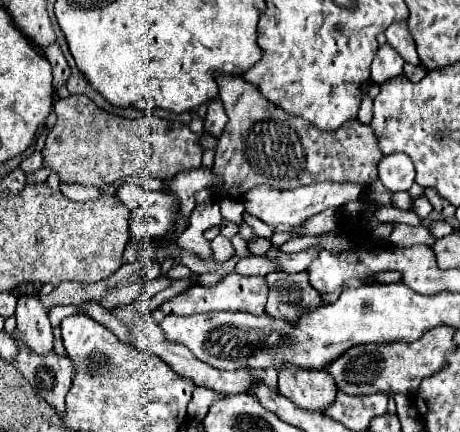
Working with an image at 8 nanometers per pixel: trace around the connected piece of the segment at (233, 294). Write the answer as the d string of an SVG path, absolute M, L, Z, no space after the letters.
M229 274L219 284L213 286L201 286L193 284L189 290L181 292L179 296L171 298L169 302L161 304L159 308L165 314L177 314L177 316L189 316L197 312L211 312L211 310L225 310L225 312L251 312L251 314L265 314L265 300L267 300L269 288L265 282L265 276L241 276L241 274Z

